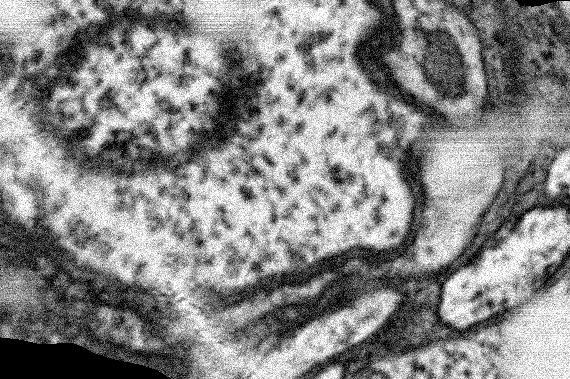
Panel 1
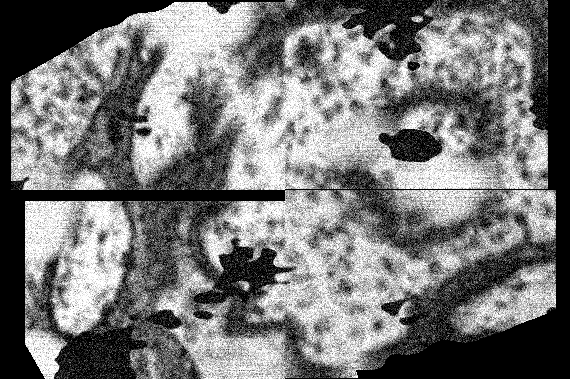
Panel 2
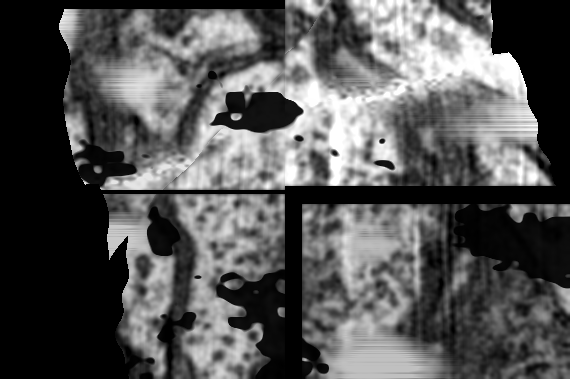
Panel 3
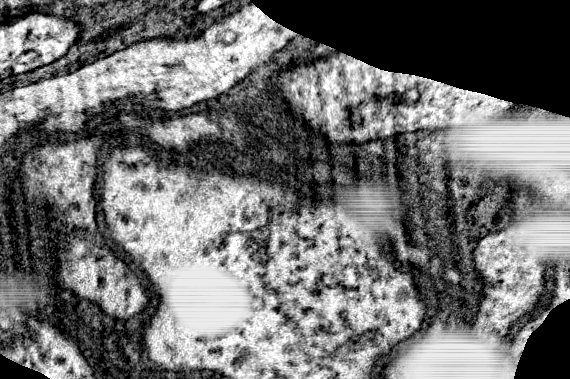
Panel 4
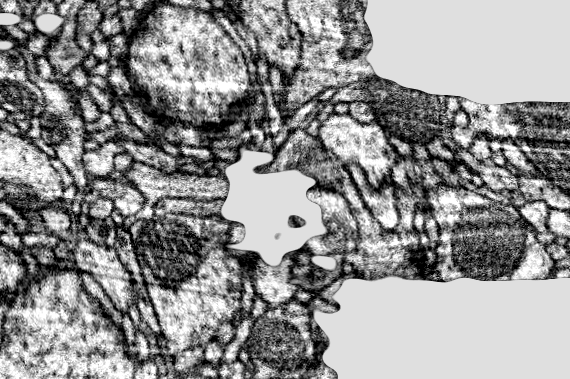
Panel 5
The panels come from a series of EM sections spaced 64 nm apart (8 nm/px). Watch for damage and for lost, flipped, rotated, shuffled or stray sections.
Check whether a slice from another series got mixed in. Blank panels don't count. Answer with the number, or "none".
5

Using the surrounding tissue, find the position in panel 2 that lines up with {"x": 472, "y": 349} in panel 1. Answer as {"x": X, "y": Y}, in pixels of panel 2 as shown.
{"x": 52, "y": 148}

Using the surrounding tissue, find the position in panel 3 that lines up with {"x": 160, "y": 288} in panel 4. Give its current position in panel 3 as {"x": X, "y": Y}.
{"x": 235, "y": 147}

